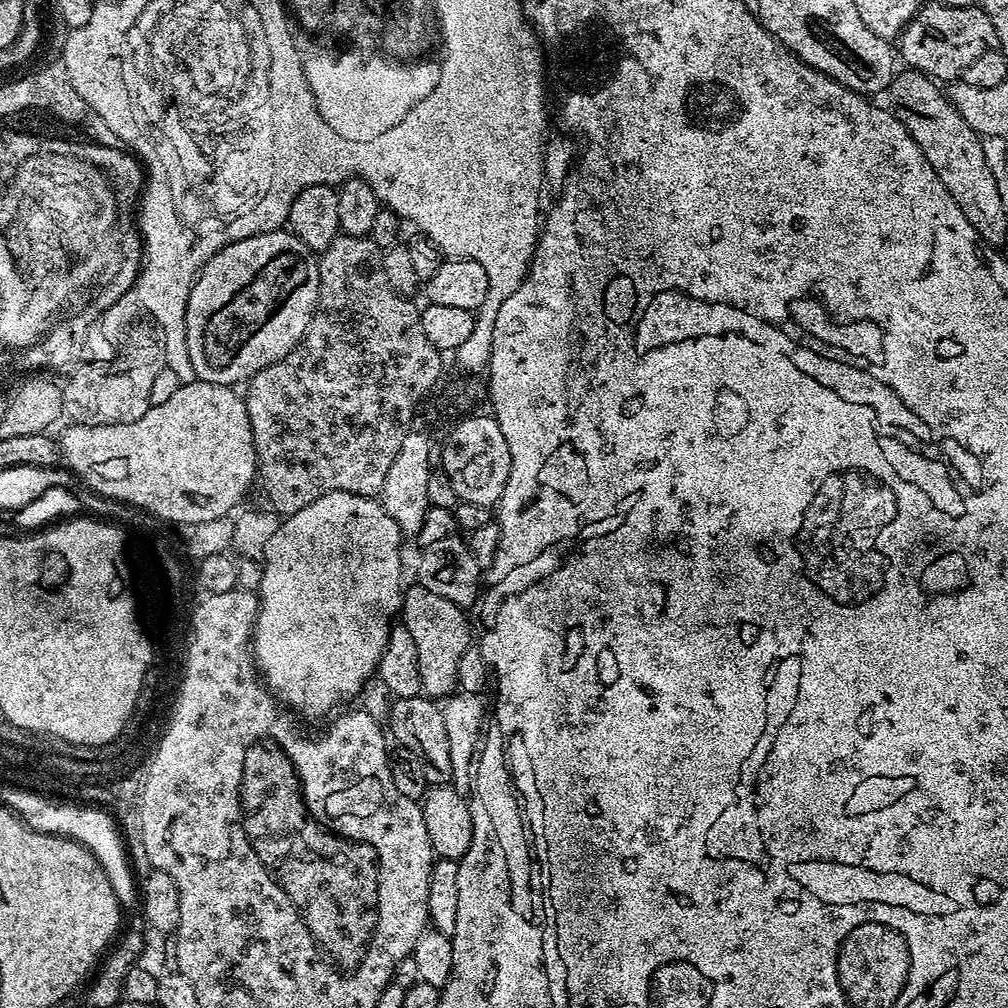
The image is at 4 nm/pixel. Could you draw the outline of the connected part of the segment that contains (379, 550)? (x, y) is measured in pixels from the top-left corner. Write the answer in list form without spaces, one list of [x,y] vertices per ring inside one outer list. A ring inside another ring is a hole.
[[[331,492],[314,502],[310,502],[310,506],[306,506],[287,517],[281,523],[280,529],[274,534],[274,538],[270,538],[262,557],[264,573],[260,576],[258,611],[256,623],[252,626],[250,647],[257,673],[262,677],[268,691],[276,697],[281,705],[287,706],[293,713],[301,712],[308,720],[316,720],[319,716],[326,715],[335,704],[340,704],[343,700],[350,699],[351,696],[352,699],[359,697],[363,684],[377,671],[388,634],[400,611],[402,599],[400,540],[402,541],[400,528],[394,522],[394,518],[390,518],[390,514],[386,514],[386,510],[380,505],[379,499],[350,494],[349,492]]]

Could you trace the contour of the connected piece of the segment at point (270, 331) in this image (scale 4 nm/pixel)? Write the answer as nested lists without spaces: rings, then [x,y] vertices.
[[[290,230],[254,234],[219,248],[192,283],[184,319],[186,346],[190,350],[190,362],[194,362],[196,379],[236,386],[239,380],[247,381],[258,370],[286,358],[310,326],[316,312],[319,285],[317,257]]]

